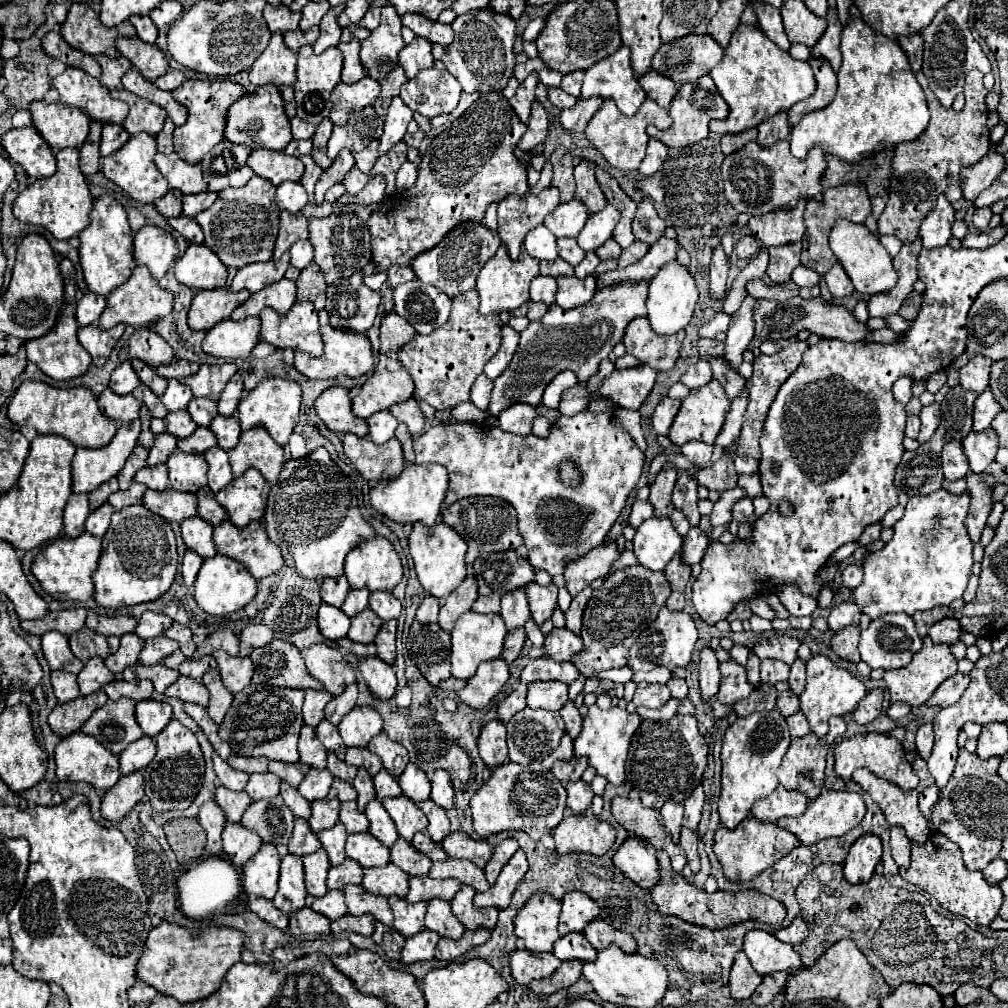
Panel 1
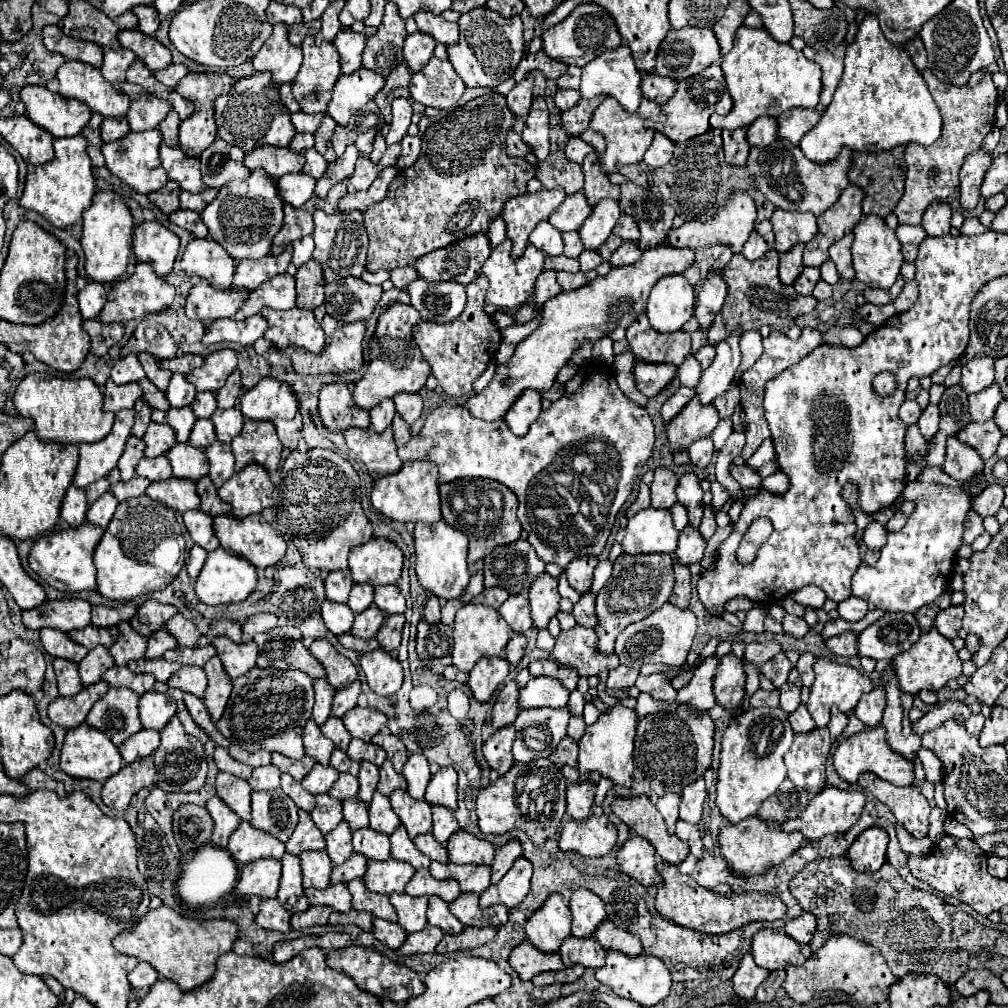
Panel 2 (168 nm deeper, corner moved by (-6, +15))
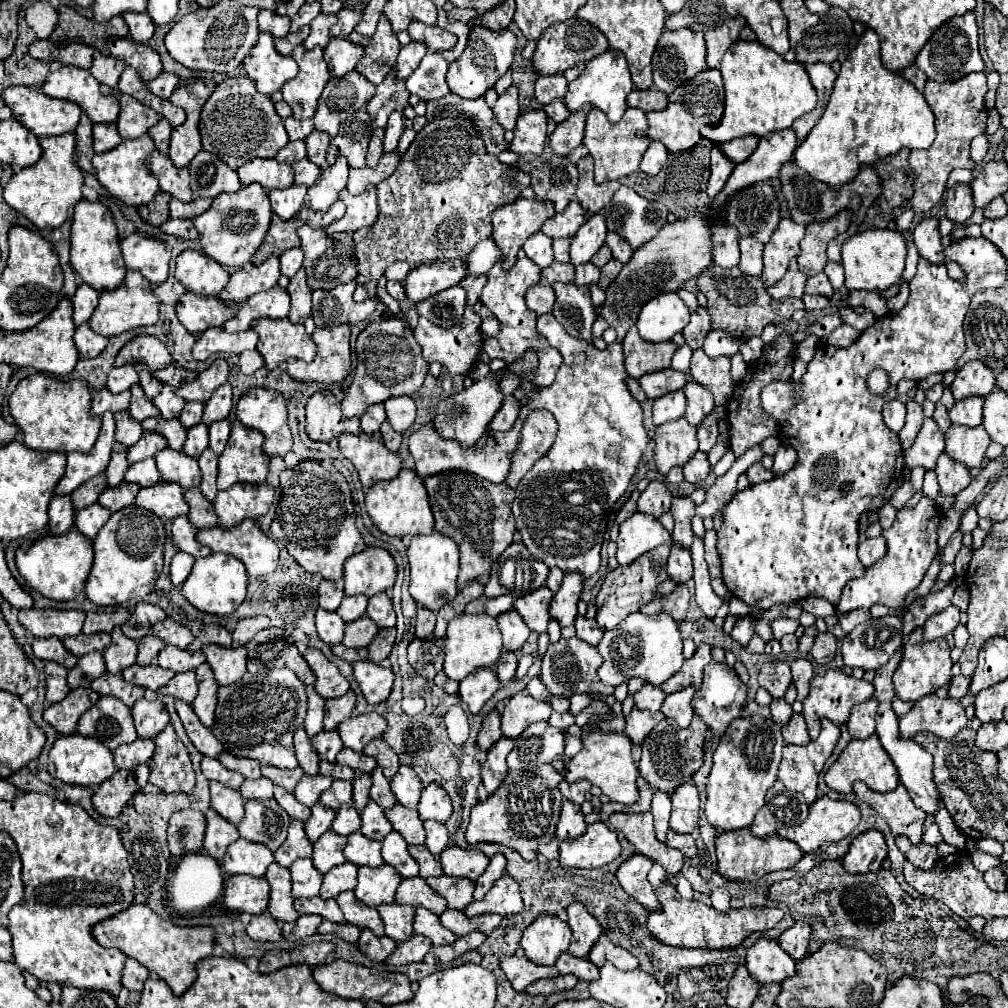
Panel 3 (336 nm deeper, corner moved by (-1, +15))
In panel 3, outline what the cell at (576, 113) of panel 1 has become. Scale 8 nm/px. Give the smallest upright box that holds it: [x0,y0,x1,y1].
[549,105,591,155]

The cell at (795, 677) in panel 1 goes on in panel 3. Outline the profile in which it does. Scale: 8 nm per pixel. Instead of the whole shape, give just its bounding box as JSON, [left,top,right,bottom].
[789,657,813,701]

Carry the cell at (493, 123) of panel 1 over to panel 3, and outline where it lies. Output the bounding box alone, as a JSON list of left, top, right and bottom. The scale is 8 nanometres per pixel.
[353,117,529,283]

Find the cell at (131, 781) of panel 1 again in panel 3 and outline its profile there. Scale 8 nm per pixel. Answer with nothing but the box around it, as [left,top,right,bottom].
[93,771,139,817]

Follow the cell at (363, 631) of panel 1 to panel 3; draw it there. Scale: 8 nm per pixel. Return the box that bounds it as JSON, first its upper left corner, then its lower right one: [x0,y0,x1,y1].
[343,617,379,649]

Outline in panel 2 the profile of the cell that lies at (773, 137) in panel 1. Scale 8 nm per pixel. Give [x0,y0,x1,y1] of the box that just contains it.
[748,117,776,147]

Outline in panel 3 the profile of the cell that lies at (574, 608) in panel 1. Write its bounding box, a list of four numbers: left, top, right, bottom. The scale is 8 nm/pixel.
[575,617,603,645]

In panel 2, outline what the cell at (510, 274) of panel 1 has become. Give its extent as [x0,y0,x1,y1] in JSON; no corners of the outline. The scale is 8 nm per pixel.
[482,239,544,309]

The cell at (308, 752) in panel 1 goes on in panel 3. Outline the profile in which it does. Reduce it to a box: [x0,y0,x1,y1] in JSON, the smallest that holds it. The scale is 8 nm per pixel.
[293,729,319,775]

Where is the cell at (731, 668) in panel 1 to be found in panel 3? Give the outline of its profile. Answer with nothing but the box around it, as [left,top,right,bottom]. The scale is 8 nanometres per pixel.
[693,661,747,737]

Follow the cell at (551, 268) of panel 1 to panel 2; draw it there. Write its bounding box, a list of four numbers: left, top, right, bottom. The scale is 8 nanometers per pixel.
[544,255,580,273]

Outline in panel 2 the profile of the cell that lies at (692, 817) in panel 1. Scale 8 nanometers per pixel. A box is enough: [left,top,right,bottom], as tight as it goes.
[680,779,706,823]

